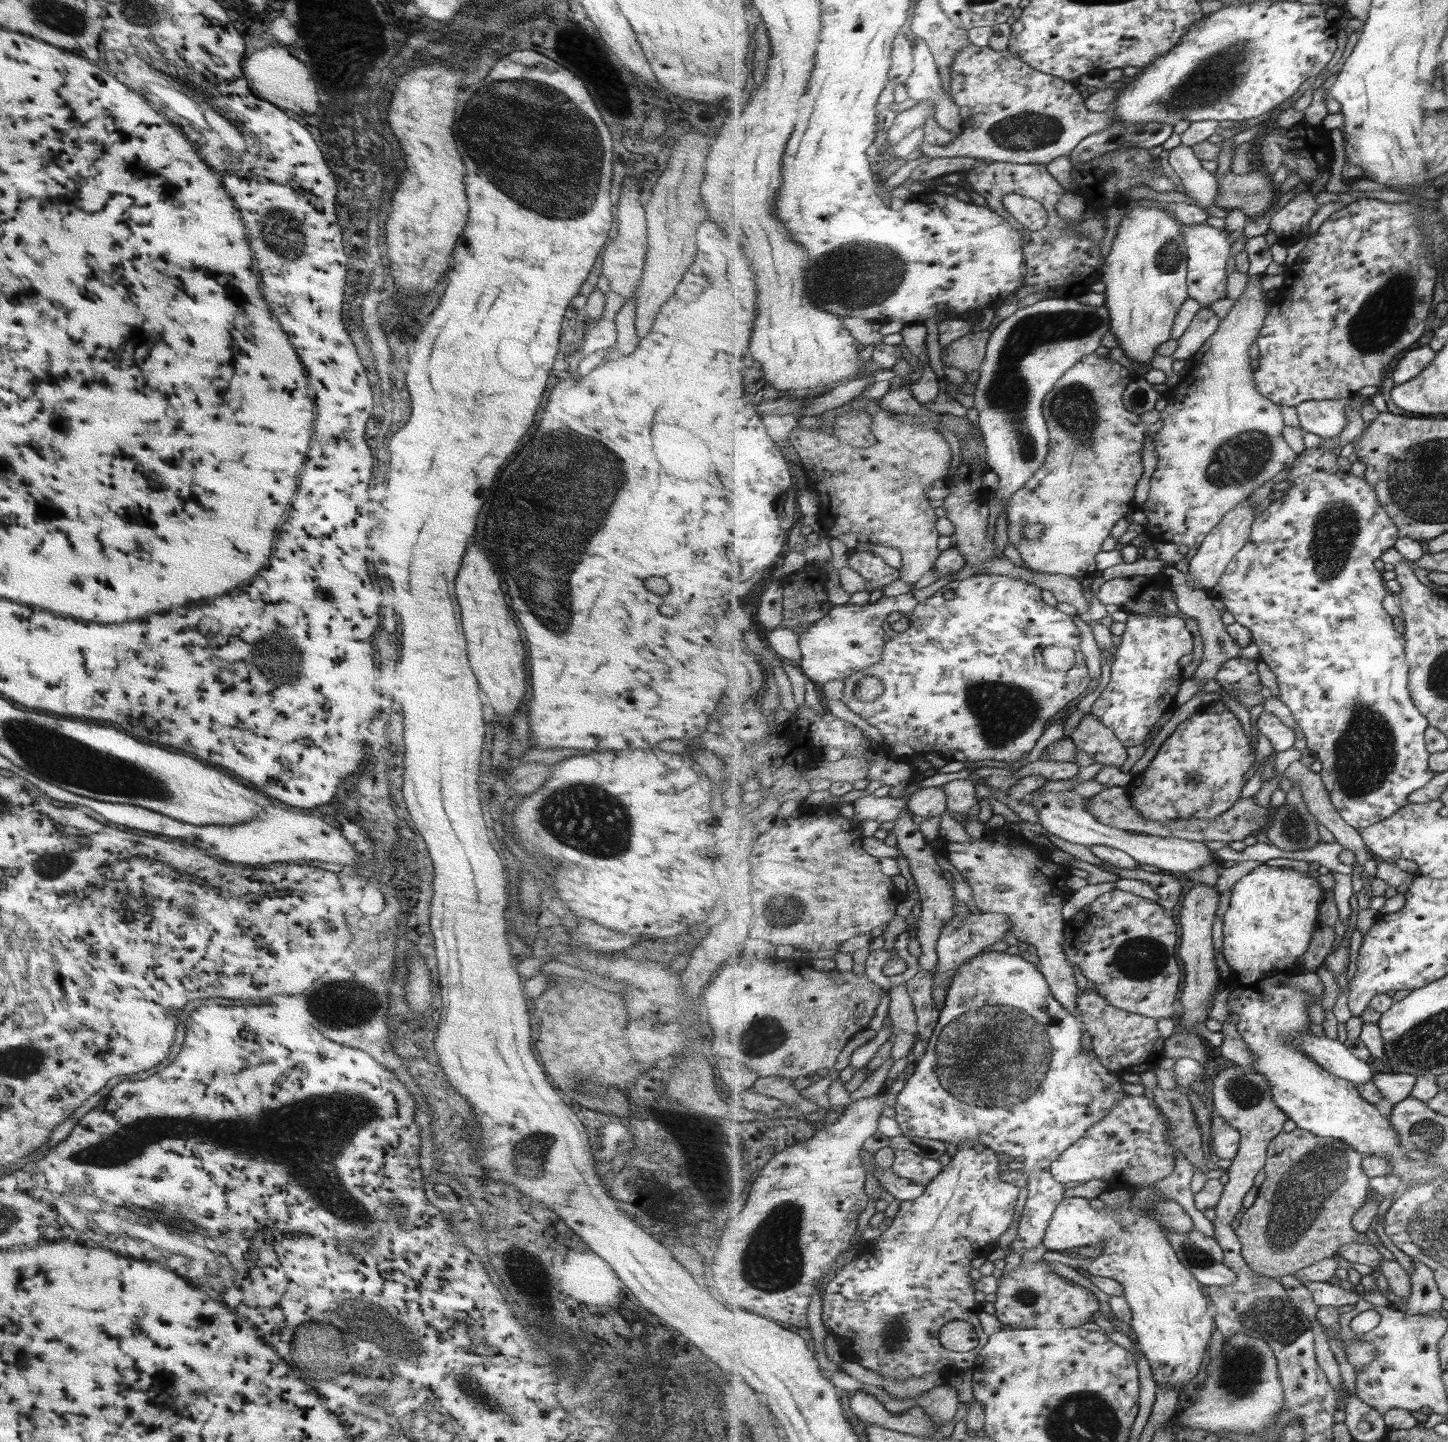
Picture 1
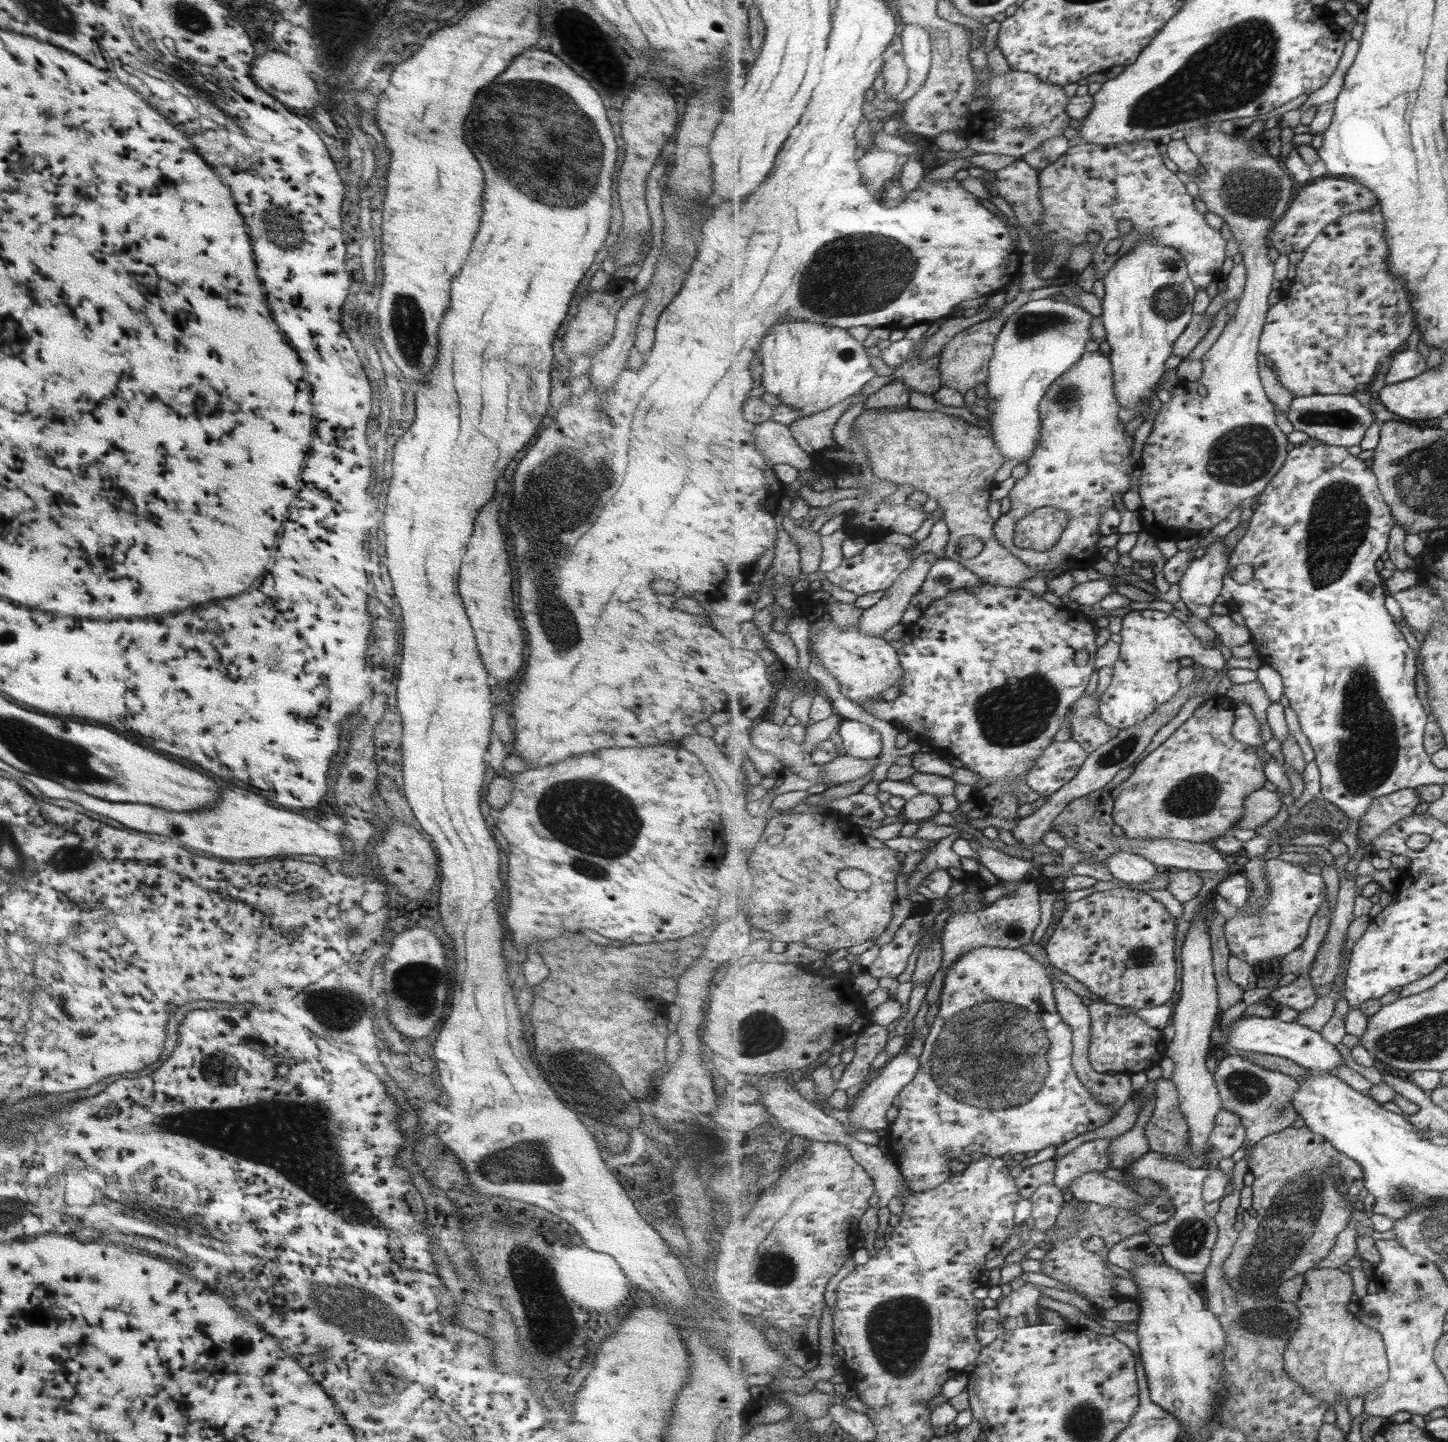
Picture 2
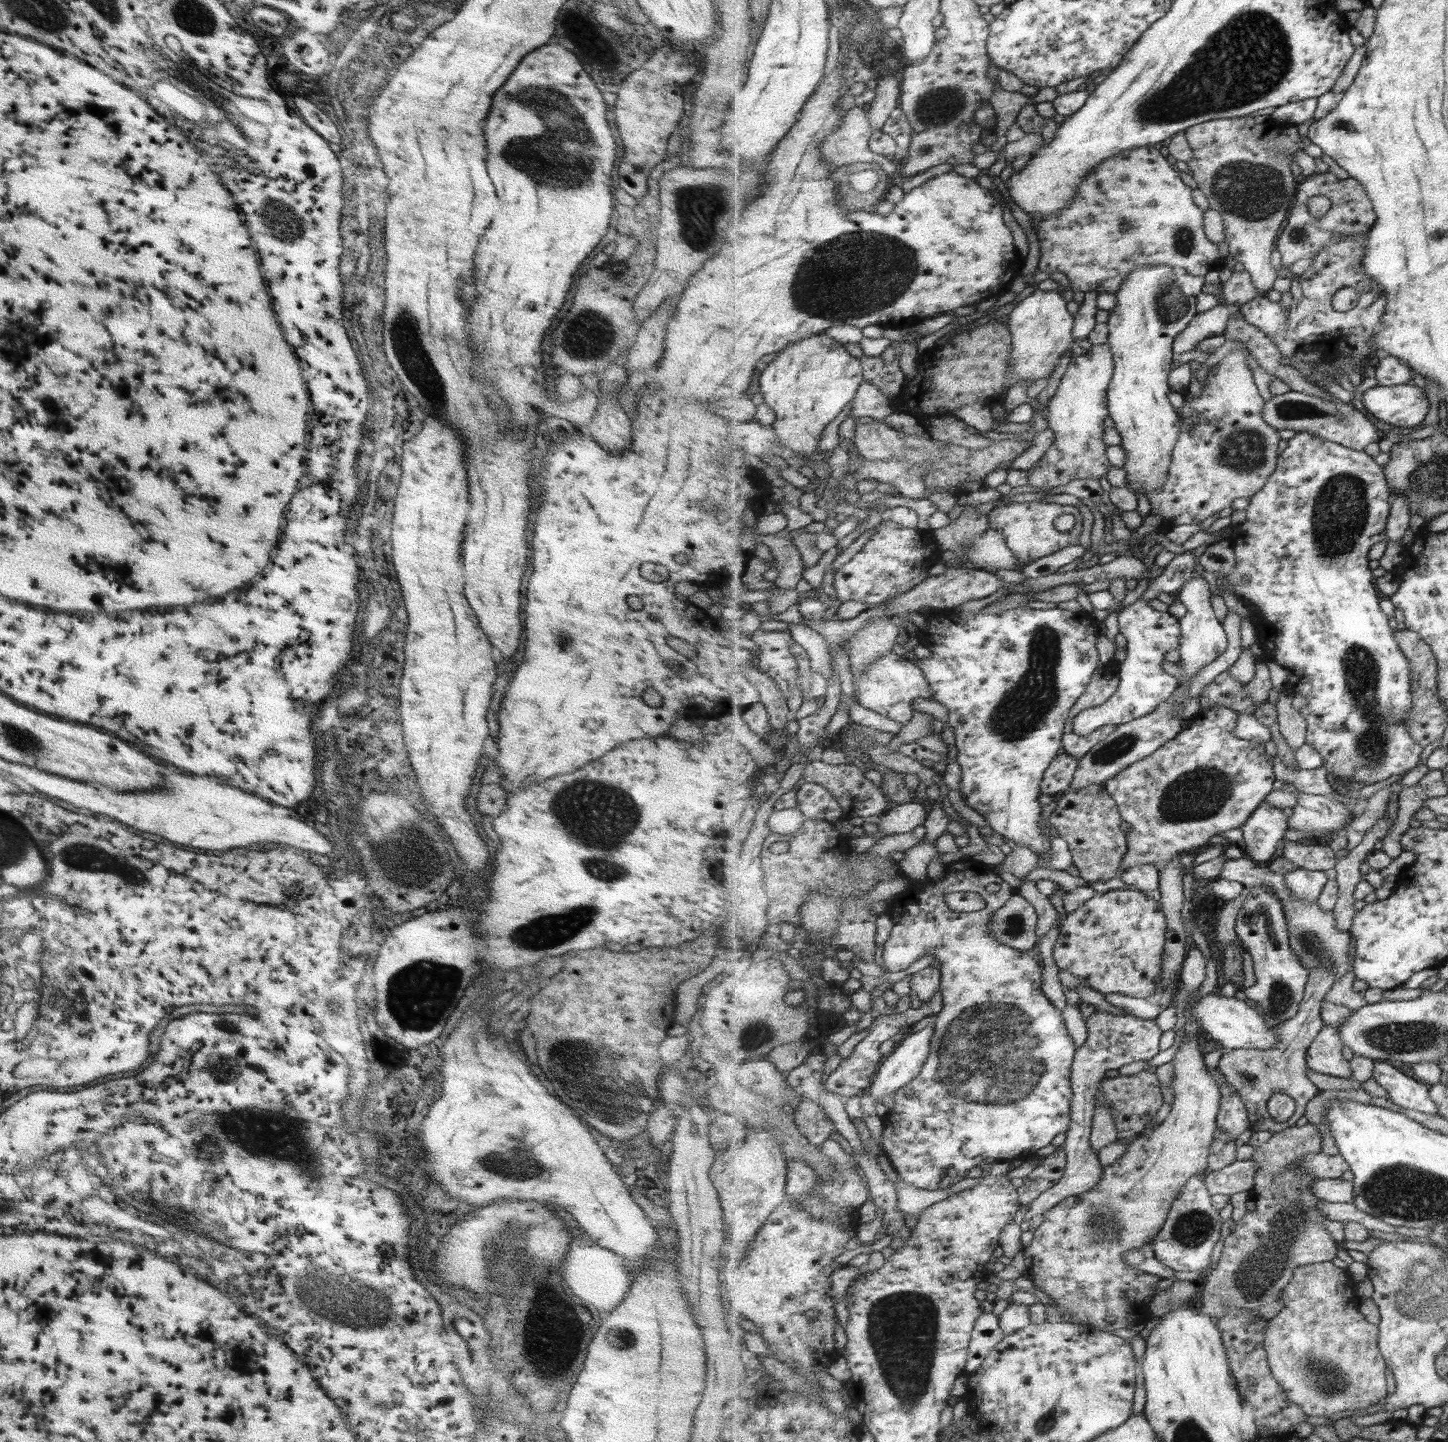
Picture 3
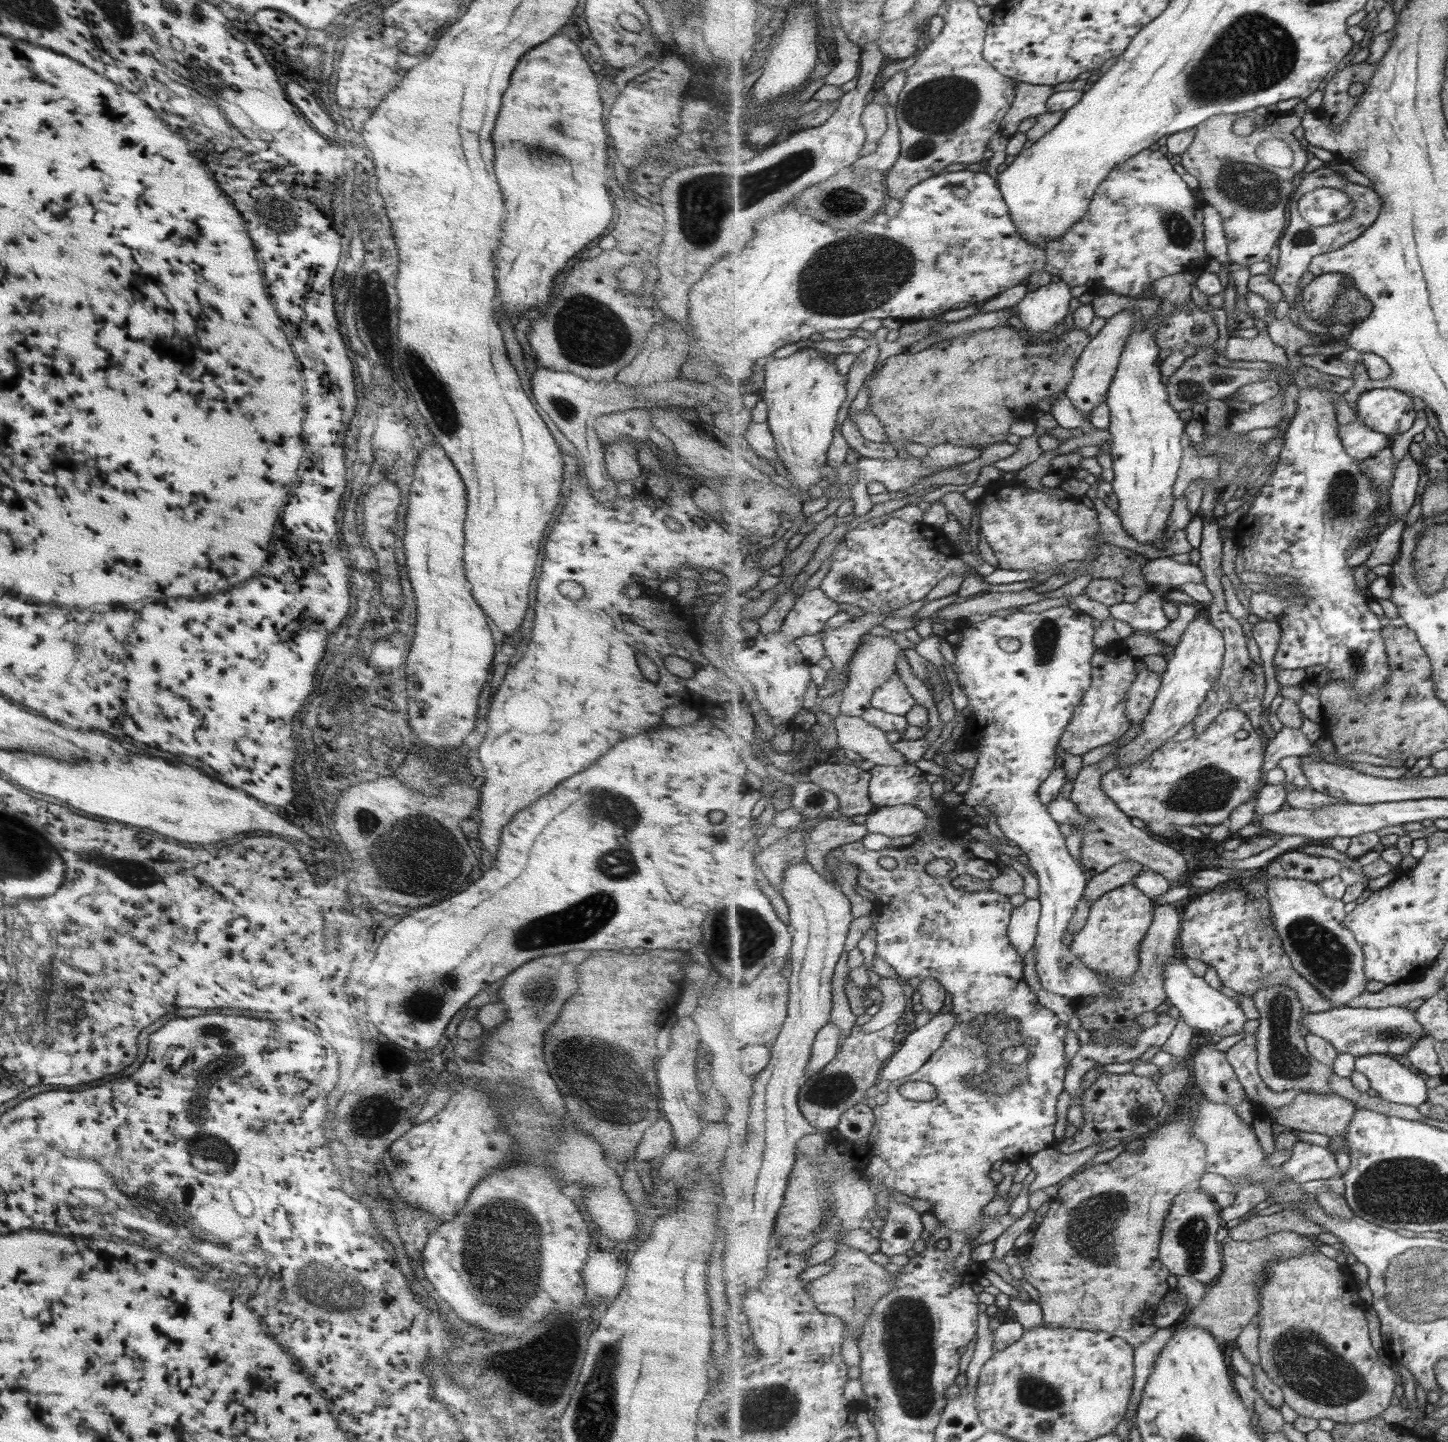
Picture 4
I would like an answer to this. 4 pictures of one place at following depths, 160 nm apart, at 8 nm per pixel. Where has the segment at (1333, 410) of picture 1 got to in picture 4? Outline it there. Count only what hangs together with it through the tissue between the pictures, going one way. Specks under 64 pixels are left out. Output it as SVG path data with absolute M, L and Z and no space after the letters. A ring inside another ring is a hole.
M1288 381L1282 395L1278 394L1267 402L1253 405L1252 411L1233 413L1227 427L1233 432L1251 432L1257 428L1273 428L1283 418L1288 418L1288 422L1291 422L1298 407L1299 395L1299 386ZM1360 420L1340 424L1338 429L1343 444L1346 445L1346 451L1355 460L1362 461L1371 458L1392 445L1392 436L1375 432Z

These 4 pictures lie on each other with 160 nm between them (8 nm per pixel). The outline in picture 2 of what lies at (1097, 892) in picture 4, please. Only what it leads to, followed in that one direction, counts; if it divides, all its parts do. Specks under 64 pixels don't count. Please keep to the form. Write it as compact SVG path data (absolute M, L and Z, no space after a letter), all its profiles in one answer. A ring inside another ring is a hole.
M1213 695L1177 732L1134 766L1134 771L1115 788L1114 821L1126 838L1176 838L1207 843L1223 837L1246 814L1246 798L1265 786L1263 760L1255 747L1237 740L1232 733L1236 703L1226 695Z

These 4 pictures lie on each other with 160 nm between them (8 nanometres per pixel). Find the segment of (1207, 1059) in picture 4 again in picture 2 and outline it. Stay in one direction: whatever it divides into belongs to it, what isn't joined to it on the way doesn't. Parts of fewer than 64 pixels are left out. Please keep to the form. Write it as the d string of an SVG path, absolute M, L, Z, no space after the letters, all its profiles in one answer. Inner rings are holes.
M1225 1108L1219 1111L1214 1132L1210 1136L1210 1144L1212 1149L1222 1152L1220 1158L1231 1158L1233 1152L1245 1145L1247 1137L1246 1126L1236 1112Z

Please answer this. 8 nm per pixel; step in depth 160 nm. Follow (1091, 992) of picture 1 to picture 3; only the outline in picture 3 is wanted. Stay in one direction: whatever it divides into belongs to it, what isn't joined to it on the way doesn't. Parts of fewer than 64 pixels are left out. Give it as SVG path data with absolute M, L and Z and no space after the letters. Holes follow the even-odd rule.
M1095 1010L1087 1019L1087 1029L1089 1029L1089 1036L1085 1046L1078 1048L1074 1058L1074 1064L1071 1071L1071 1085L1073 1085L1073 1093L1075 1093L1074 1101L1071 1105L1071 1124L1070 1128L1066 1130L1066 1139L1063 1143L1063 1148L1067 1151L1067 1167L1064 1177L1059 1181L1059 1184L1046 1190L1041 1196L1038 1196L1032 1203L1028 1204L1028 1211L1024 1214L1022 1222L1019 1224L1020 1231L1029 1230L1031 1220L1037 1214L1044 1215L1047 1211L1055 1208L1064 1198L1073 1196L1077 1193L1087 1192L1091 1190L1101 1180L1101 1175L1105 1172L1105 1166L1099 1161L1098 1153L1091 1148L1092 1127L1094 1126L1094 1114L1098 1102L1095 1102L1095 1095L1099 1091L1100 1082L1105 1079L1105 1072L1107 1070L1119 1070L1126 1064L1131 1062L1149 1061L1159 1054L1159 1042L1163 1036L1163 1030L1159 1028L1159 1024L1155 1020L1143 1020L1139 1017L1129 1015L1115 1015L1102 1010Z

